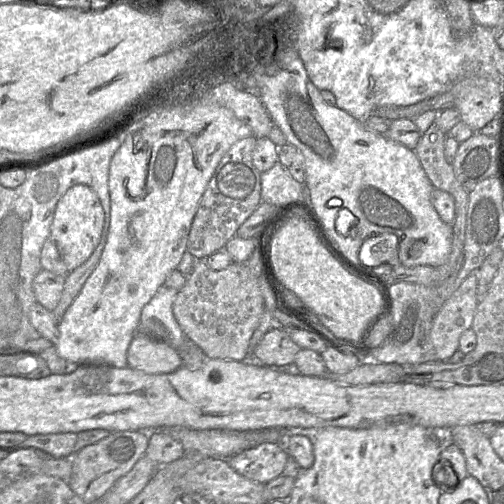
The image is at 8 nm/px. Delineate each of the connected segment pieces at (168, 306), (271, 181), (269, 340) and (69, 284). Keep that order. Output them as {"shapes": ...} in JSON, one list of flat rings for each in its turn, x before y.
{"shapes":[[[162,285,153,298,143,307,140,322,159,320,169,331,169,344,178,349,186,338,173,314,173,303,179,290]],[[278,161,271,169,260,173,262,202,277,207,302,207,303,184,297,182]],[[273,328,252,349,249,360,265,366,285,367,294,363,300,350,286,330]],[[105,223,105,226,103,226,100,242,87,261,66,275,60,300,56,308,52,311,58,322,63,318,68,308,79,295,85,282,97,267,105,247,104,245,106,236,108,236,109,226,110,223]]]}

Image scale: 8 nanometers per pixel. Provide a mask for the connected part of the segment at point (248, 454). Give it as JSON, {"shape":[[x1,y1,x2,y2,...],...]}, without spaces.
{"shape":[[261,443,227,459,238,474,266,484,280,476,289,458,280,443]]}

